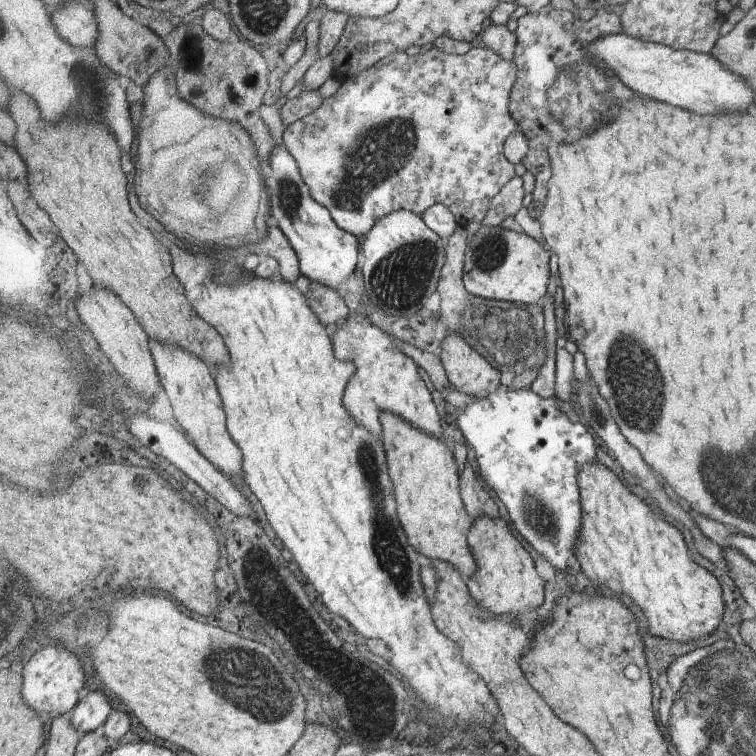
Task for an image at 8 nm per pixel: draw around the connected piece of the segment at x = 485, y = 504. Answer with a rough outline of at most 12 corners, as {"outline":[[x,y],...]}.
{"outline":[[466,460],[461,494],[472,520],[501,516],[489,490]]}

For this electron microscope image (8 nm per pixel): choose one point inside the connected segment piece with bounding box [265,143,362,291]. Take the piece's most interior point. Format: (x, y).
(328, 254)

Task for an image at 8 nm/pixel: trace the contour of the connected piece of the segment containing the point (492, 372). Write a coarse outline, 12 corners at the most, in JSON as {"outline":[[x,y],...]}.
{"outline":[[457,332],[442,340],[453,387],[484,397],[502,387],[501,371]]}

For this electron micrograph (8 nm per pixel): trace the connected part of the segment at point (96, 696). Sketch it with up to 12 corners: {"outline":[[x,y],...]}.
{"outline":[[105,690],[88,691],[71,711],[81,737],[114,712]]}

